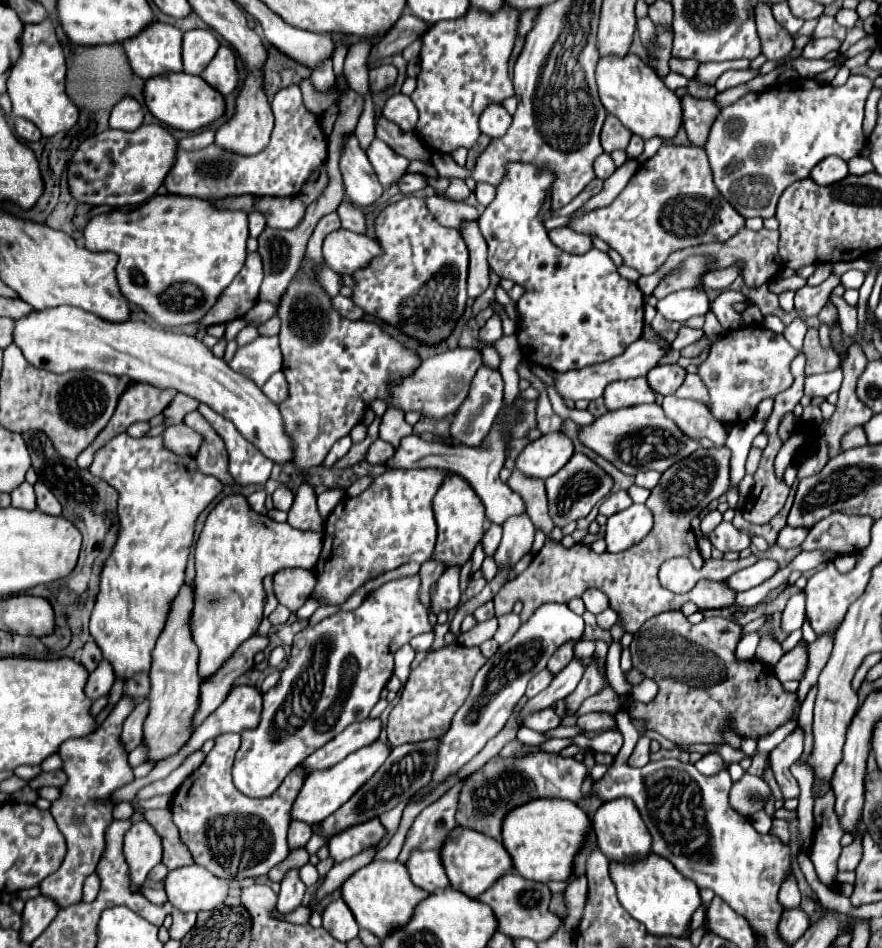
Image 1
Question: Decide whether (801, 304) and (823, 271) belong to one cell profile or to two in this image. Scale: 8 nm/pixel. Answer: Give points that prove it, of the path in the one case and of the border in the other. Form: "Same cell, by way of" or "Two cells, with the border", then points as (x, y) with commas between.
Two cells, with the border (807, 284), (811, 287), (817, 287), (818, 285), (824, 283), (824, 281), (826, 281), (826, 279), (828, 279), (828, 277), (832, 275), (832, 273)

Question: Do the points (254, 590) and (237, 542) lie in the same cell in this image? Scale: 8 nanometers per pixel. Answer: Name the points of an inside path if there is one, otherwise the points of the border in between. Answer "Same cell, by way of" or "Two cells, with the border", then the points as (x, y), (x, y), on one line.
Same cell, by way of (240, 555)

